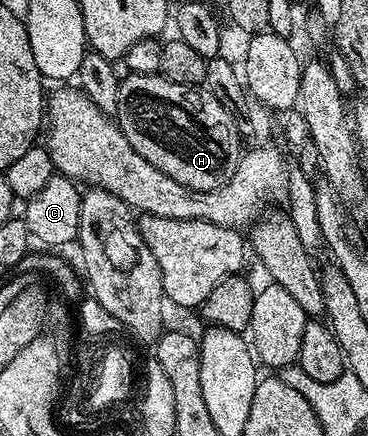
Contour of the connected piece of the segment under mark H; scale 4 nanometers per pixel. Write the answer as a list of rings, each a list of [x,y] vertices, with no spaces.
[[[160,73],[153,75],[124,74],[119,81],[117,93],[117,109],[115,110],[119,127],[125,133],[129,145],[149,161],[149,165],[157,165],[165,177],[173,177],[177,185],[185,185],[194,191],[208,191],[225,185],[235,176],[239,168],[239,138],[241,132],[236,116],[231,114],[217,101],[217,97],[206,89],[194,86],[175,84]]]

